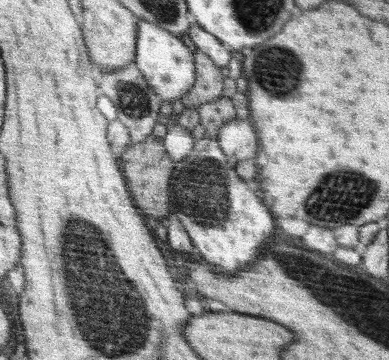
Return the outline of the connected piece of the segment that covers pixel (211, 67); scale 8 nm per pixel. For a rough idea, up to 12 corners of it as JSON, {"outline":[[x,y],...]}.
{"outline":[[196,50],[197,83],[180,101],[197,109],[222,96],[222,73]]}

